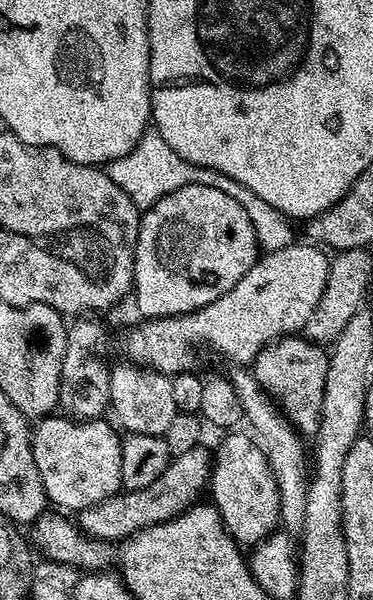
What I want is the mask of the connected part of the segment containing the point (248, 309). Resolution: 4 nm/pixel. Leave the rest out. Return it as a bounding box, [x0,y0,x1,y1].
[124,242,331,374]

